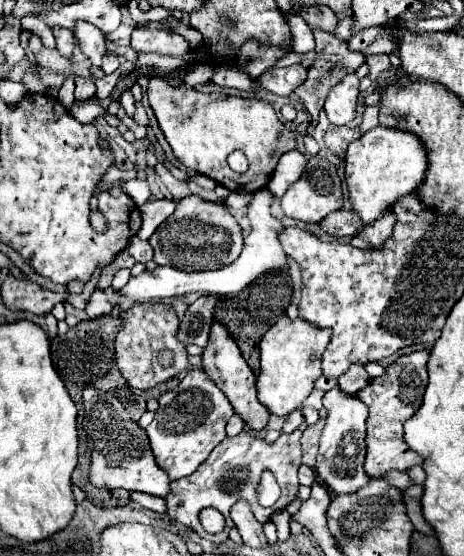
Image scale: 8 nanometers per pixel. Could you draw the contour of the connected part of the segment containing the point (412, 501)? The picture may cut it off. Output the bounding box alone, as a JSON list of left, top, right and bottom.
[403,484,435,536]

